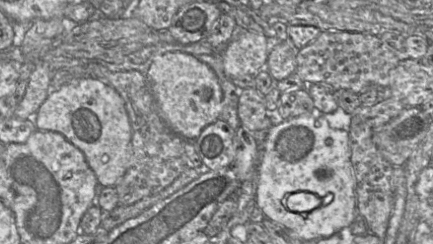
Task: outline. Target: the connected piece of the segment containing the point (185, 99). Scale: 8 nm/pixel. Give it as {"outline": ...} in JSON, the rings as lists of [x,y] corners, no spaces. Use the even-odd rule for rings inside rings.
{"outline":[[[166,52],[153,60],[146,75],[161,117],[185,140],[194,141],[202,130],[220,118],[223,93],[213,70],[195,56]]]}

